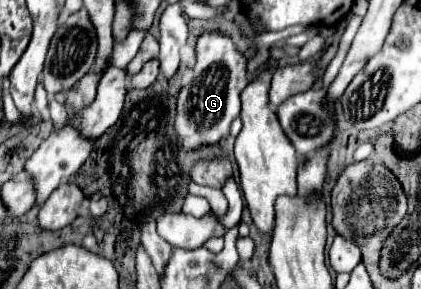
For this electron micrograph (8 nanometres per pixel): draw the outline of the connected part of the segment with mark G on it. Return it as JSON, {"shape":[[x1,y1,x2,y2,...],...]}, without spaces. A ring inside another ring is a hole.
{"shape":[[205,32,199,36,193,82,181,88,175,120,177,138,185,150,195,150,201,144,217,144,223,136,229,134,229,126,241,110,239,94,247,86,245,68,247,60,235,48,229,36,221,36,219,32]]}

